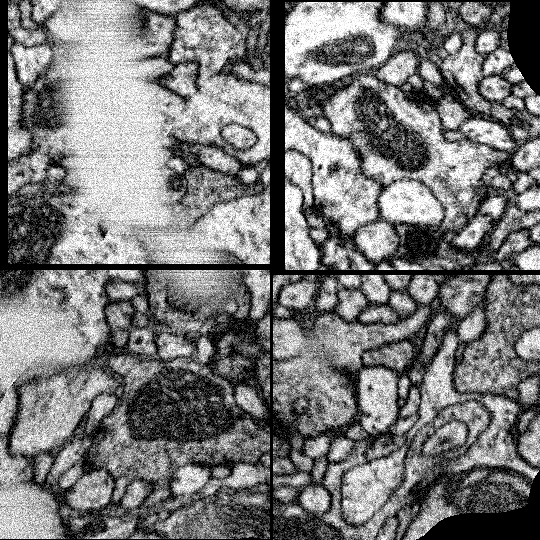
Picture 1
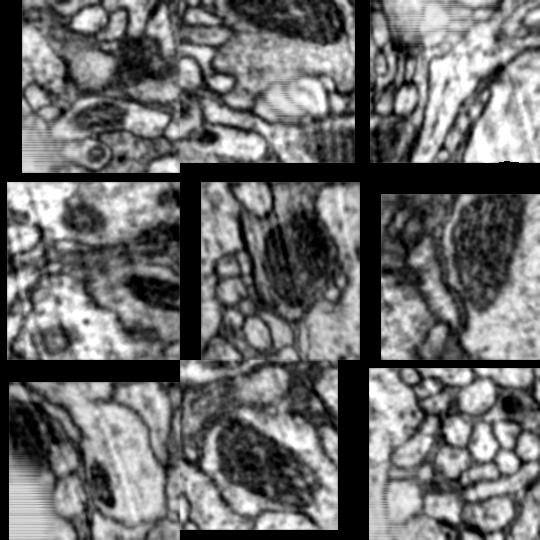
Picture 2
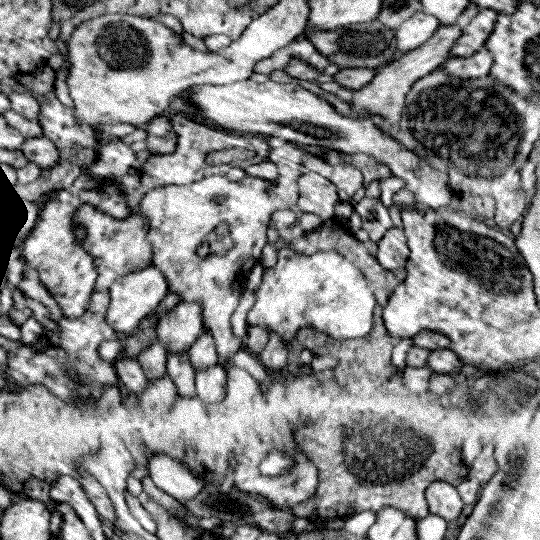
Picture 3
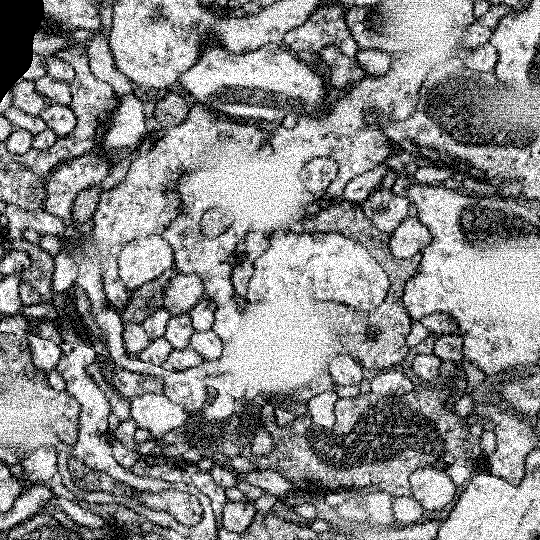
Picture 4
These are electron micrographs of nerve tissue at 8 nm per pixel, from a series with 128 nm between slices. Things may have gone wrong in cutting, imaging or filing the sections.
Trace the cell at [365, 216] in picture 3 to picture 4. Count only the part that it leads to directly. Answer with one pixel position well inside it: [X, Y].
[389, 210]

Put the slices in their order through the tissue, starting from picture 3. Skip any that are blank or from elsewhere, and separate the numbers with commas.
3, 4, 1, 2

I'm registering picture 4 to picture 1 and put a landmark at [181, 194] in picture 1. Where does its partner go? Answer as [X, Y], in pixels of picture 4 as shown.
[377, 226]

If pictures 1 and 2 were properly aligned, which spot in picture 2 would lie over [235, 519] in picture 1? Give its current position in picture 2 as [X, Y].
[329, 135]

